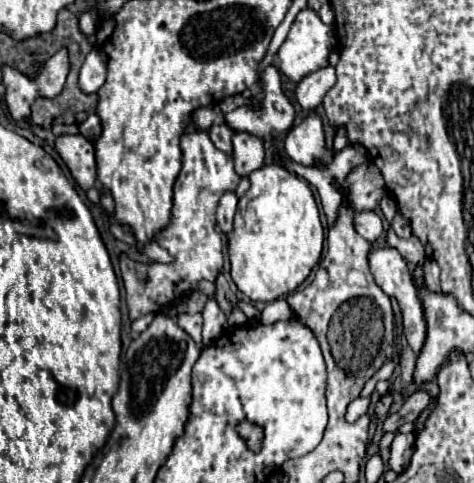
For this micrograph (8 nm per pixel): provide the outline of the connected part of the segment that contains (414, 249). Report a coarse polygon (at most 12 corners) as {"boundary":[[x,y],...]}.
{"boundary":[[393,232],[387,244],[397,248],[411,264],[426,260],[423,245],[414,236],[402,240]]}

